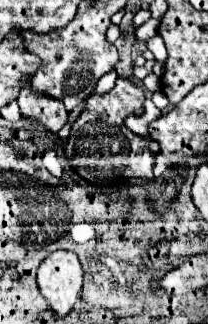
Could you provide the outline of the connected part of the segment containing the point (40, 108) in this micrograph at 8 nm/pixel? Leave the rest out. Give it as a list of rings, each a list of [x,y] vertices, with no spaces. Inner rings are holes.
[[[25,81],[25,89],[21,89],[21,97],[17,99],[17,103],[21,109],[21,117],[41,123],[49,133],[57,133],[67,123],[69,115],[61,101],[53,101],[51,97],[33,93],[29,81]]]

